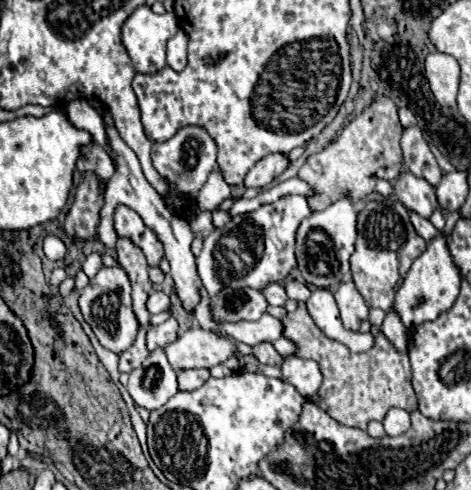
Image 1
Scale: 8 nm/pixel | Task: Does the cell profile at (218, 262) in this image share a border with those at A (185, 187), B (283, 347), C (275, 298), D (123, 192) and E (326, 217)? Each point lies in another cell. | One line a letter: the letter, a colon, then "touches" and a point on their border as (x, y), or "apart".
A: apart
B: apart
C: touches (271, 283)
D: touches (197, 272)
E: touches (295, 238)

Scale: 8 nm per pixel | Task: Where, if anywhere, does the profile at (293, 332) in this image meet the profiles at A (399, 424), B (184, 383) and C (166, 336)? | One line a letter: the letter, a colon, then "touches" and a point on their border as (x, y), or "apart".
A: touches (392, 408)
B: apart
C: apart

